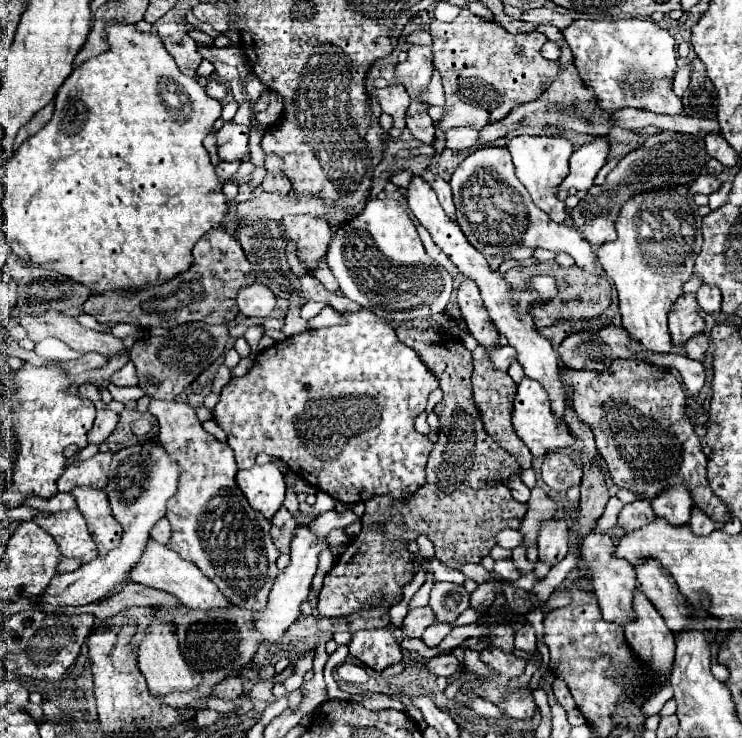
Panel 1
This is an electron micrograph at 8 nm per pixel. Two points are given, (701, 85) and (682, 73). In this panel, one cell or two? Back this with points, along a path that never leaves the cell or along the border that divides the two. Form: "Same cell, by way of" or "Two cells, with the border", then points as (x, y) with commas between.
Two cells, with the border (682, 99), (685, 95), (685, 92), (688, 90), (690, 84), (690, 65)

